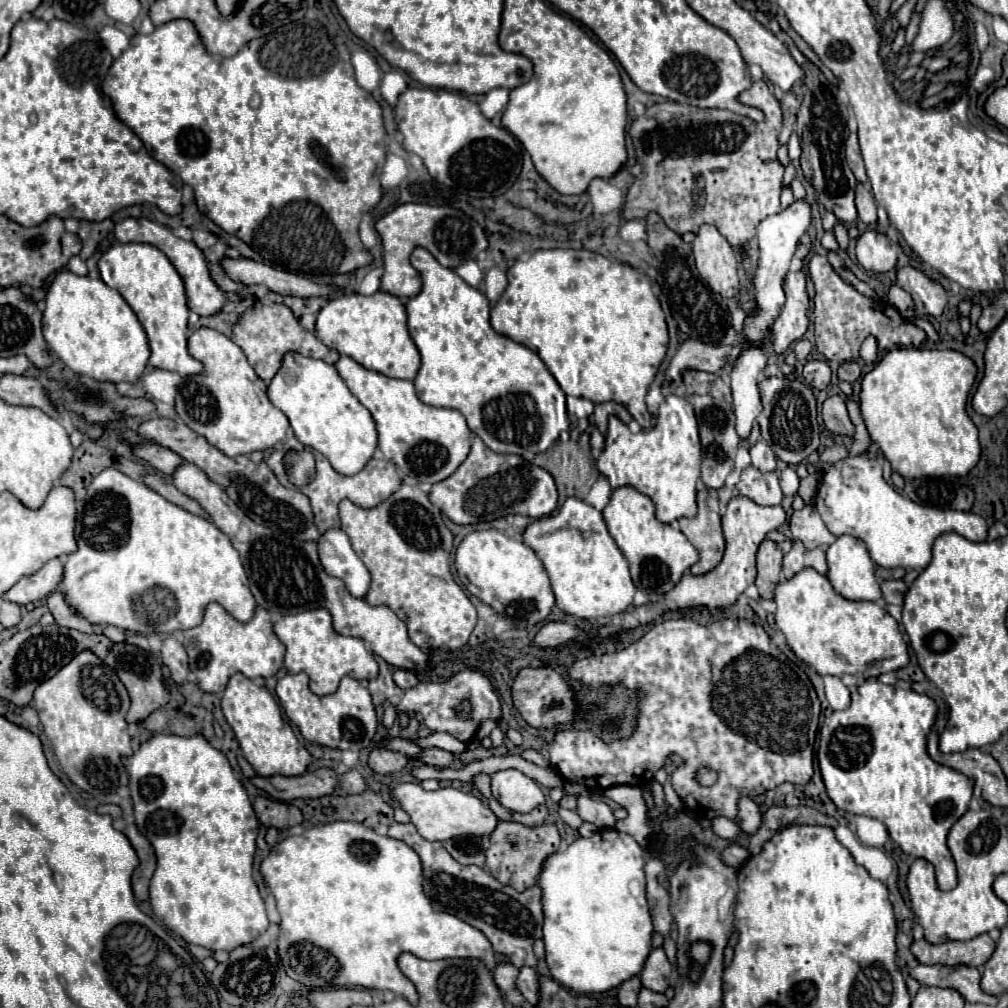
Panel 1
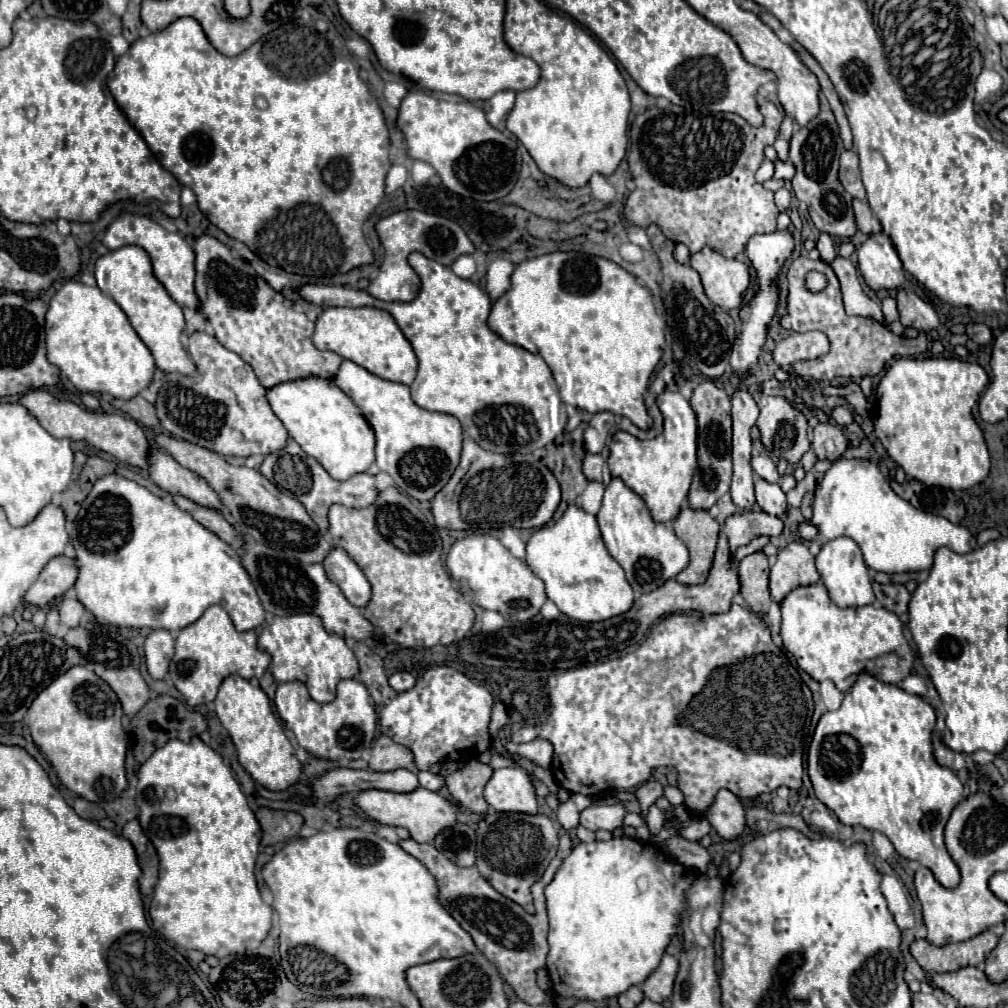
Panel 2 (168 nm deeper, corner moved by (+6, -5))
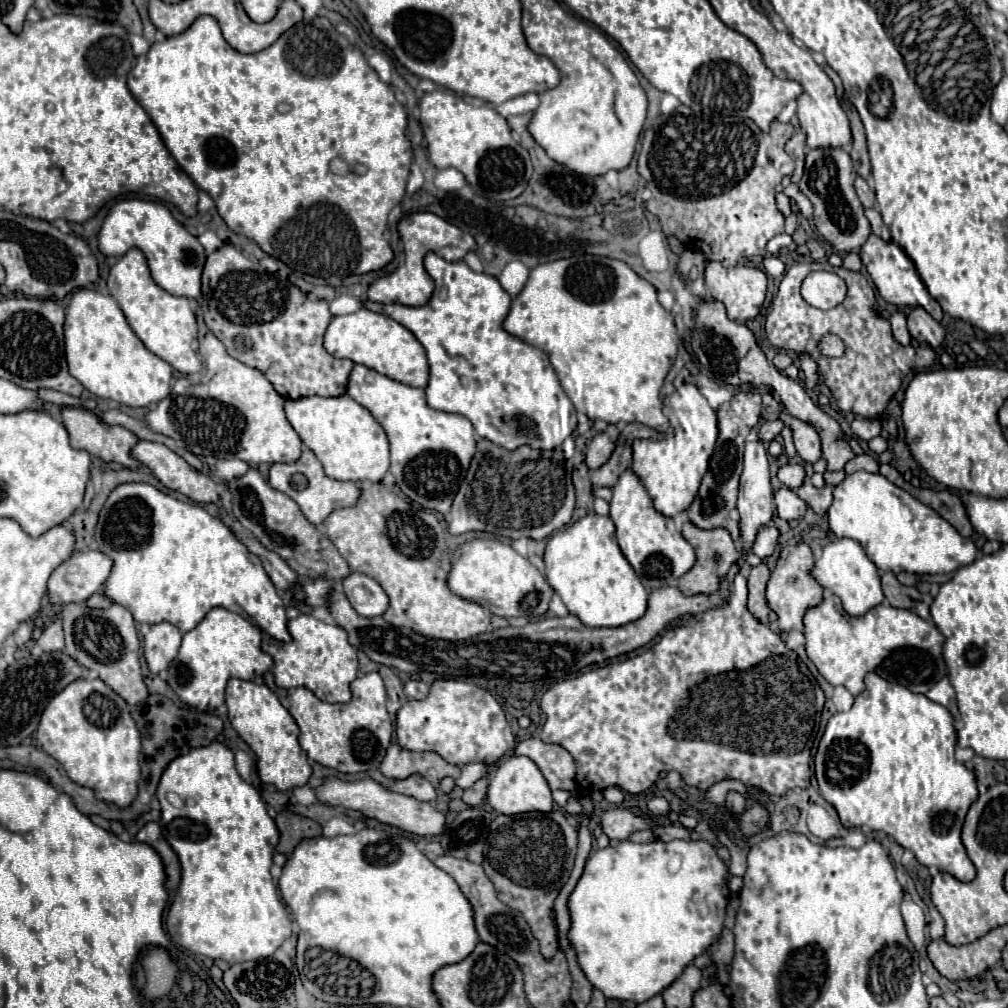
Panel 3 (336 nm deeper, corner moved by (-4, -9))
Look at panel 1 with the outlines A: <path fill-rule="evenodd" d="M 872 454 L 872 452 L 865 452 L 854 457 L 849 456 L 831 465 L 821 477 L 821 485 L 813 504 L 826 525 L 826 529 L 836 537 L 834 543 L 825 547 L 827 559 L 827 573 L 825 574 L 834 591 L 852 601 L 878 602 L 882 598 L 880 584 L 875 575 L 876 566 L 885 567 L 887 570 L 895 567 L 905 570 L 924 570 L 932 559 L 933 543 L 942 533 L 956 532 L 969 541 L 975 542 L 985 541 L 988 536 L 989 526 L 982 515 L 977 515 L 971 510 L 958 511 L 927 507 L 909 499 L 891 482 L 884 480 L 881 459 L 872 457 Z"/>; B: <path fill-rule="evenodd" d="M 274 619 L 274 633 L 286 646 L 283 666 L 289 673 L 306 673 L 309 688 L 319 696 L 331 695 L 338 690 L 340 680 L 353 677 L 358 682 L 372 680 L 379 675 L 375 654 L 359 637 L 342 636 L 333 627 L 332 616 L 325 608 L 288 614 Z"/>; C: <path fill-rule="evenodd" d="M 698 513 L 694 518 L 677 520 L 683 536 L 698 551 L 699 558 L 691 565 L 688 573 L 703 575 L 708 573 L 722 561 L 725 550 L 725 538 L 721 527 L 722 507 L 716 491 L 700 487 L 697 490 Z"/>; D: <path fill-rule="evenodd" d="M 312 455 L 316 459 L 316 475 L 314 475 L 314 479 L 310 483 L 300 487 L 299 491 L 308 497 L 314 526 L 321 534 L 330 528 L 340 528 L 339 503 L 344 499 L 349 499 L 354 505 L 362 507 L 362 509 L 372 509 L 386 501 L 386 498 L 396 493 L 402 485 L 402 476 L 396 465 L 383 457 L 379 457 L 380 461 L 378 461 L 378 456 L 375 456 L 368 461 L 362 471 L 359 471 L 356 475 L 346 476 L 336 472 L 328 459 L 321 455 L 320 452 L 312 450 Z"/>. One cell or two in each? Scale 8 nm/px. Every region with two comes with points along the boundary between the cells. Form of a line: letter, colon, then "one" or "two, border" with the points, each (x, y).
A: two, border (836, 537), (839, 534), (850, 534), (859, 538), (864, 543), (867, 553), (875, 566)
B: one
C: one
D: one

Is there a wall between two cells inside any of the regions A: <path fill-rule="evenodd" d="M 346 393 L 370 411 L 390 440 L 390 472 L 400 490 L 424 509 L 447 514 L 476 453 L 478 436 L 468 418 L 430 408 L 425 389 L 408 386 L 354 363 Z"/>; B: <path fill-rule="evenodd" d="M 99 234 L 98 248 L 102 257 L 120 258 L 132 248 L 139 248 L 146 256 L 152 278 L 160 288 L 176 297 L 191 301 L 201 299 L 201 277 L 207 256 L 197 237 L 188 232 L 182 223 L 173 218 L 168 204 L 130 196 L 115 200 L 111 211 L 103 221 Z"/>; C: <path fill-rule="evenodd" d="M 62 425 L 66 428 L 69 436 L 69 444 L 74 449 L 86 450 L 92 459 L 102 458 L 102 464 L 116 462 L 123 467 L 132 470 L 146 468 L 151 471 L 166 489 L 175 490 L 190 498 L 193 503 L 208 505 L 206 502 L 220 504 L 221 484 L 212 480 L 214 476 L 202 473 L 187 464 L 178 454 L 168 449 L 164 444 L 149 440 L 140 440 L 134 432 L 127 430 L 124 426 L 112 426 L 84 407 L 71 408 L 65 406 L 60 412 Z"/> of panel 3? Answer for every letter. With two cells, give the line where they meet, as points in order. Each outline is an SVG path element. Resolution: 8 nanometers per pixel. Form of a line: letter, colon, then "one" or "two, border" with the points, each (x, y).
A: one
B: one
C: two, border (140, 440), (131, 449), (131, 453), (144, 467)

